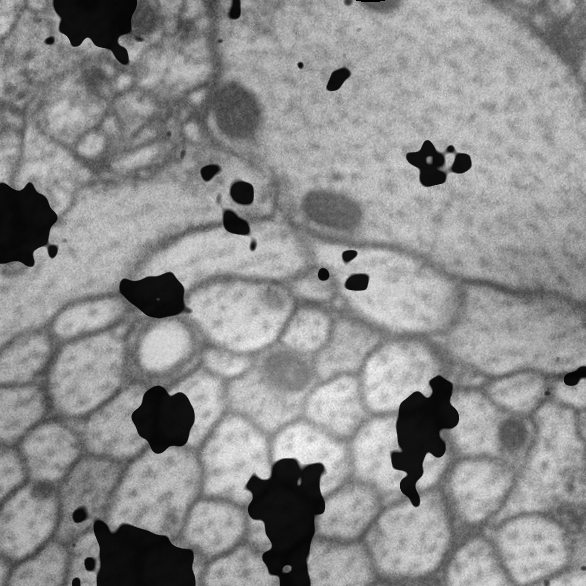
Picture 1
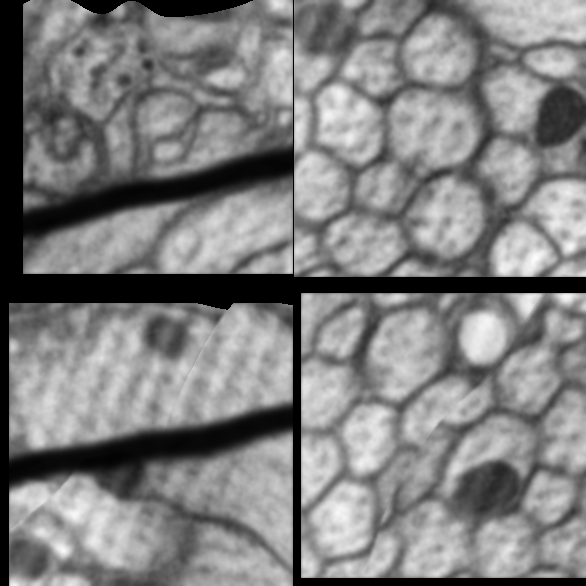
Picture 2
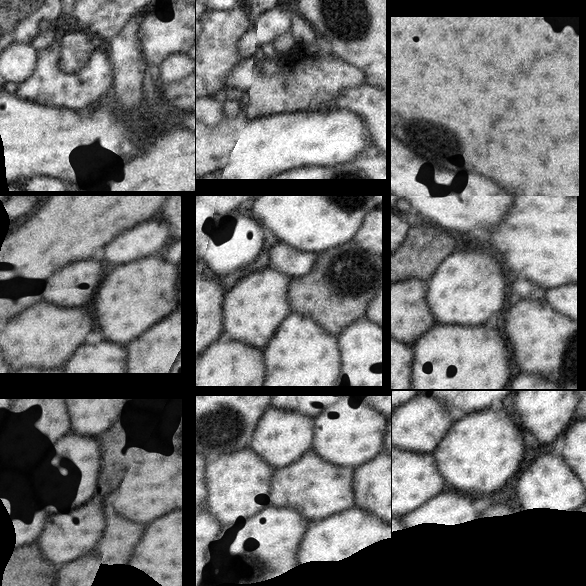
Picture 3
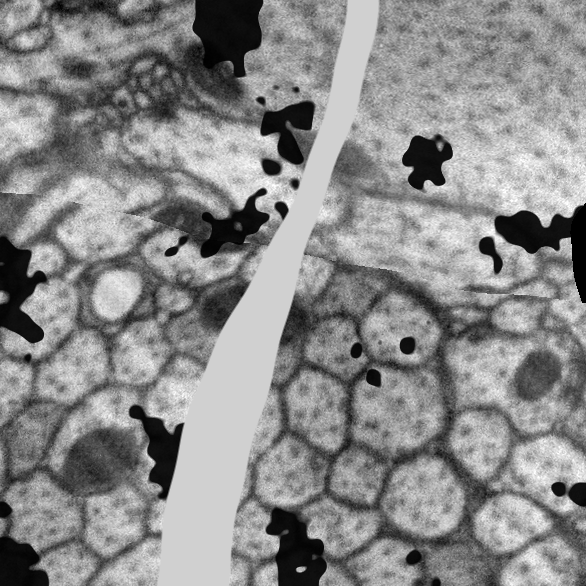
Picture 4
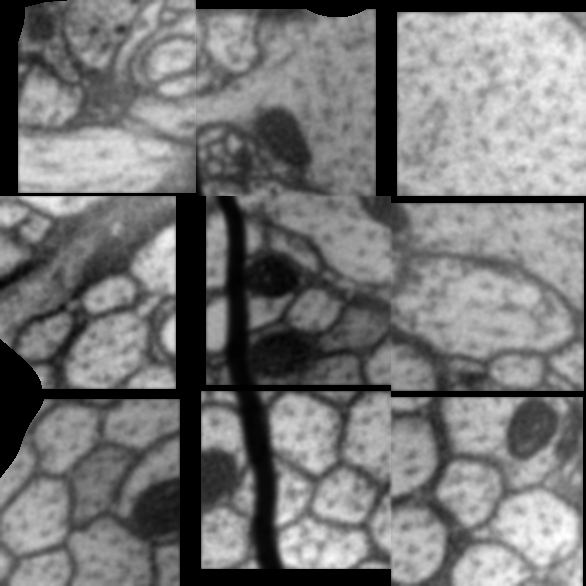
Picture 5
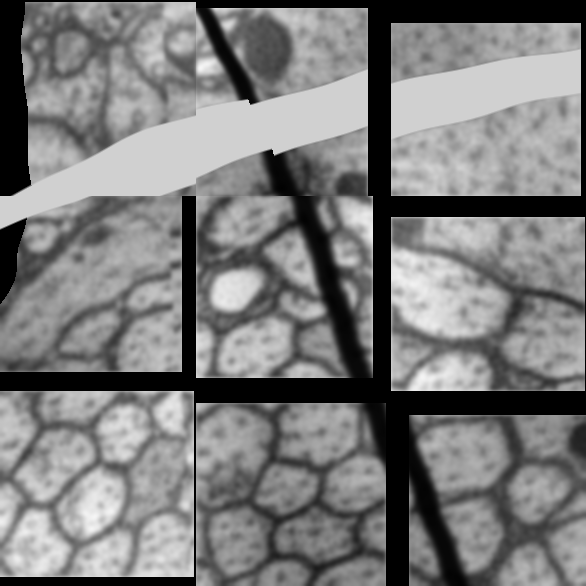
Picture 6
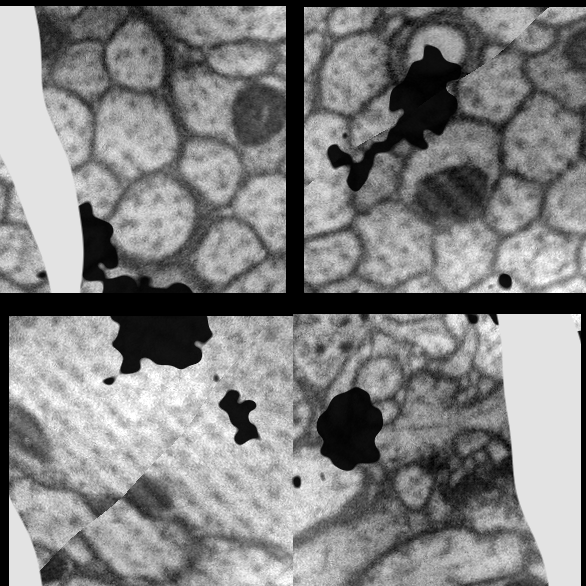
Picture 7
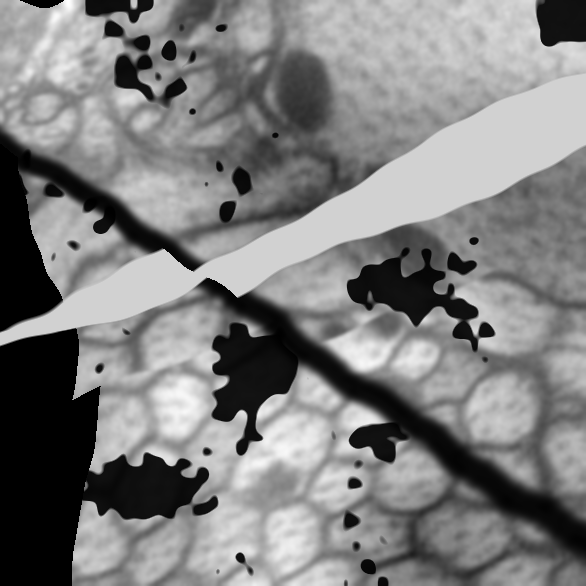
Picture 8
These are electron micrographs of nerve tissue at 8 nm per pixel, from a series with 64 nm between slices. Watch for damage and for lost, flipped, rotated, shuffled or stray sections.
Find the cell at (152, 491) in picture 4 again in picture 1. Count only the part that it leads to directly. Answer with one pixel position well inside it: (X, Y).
(214, 526)

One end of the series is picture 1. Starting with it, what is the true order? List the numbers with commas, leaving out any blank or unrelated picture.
1, 6, 8, 3, 2, 7, 5, 4

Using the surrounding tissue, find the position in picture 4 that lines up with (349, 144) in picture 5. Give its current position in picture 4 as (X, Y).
(280, 73)

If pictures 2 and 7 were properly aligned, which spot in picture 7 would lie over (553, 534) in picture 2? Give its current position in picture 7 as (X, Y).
(518, 239)

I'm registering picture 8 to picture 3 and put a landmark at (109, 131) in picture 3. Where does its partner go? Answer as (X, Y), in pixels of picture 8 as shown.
(76, 162)

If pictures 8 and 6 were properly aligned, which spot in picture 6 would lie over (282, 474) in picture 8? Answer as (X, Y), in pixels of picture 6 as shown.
(221, 477)

